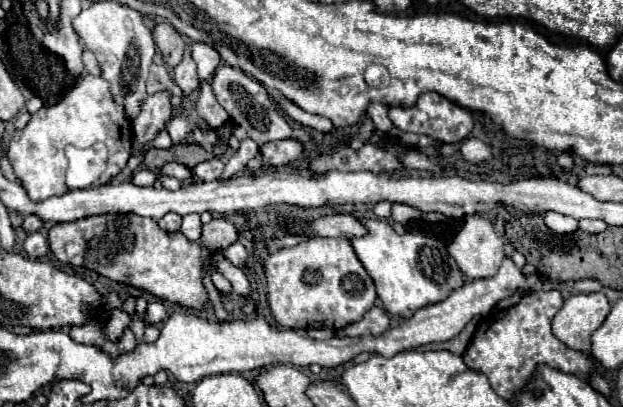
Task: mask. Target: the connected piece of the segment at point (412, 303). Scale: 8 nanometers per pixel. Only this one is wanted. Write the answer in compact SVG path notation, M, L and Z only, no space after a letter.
M358 218L366 226L362 238L352 238L350 244L376 284L376 292L384 302L384 308L394 314L408 318L408 310L418 310L428 304L436 304L460 286L464 286L464 276L458 264L446 250L446 244L432 240L424 234L396 234L396 230L378 218Z

